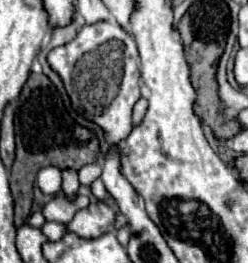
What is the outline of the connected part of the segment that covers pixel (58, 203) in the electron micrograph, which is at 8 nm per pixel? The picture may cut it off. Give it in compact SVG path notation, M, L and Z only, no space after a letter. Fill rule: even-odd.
M77 195L73 200L69 198L53 198L49 204L45 204L43 208L43 216L47 222L61 222L61 224L69 224L73 220L73 216L79 210L86 208L90 204L90 199L86 195Z

